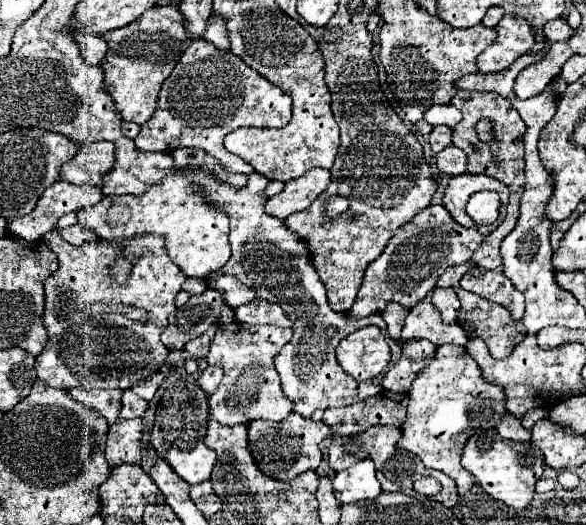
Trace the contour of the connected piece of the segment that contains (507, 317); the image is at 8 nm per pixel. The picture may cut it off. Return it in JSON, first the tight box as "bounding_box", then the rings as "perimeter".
{"bounding_box":[455,287,527,359],"perimeter":[[[455,287],[455,291],[457,291],[457,297],[461,301],[459,325],[465,329],[467,337],[471,337],[471,335],[481,337],[487,343],[487,347],[495,359],[505,359],[511,353],[511,349],[515,345],[519,345],[519,341],[523,341],[523,337],[527,335],[527,331],[523,329],[523,321],[515,321],[511,317],[511,311],[499,303],[491,303],[485,297],[469,293],[461,287]]]}

